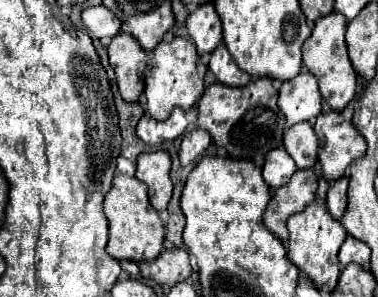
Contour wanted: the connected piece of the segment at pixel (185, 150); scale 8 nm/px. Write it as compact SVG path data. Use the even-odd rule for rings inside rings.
M194 129L192 133L188 133L182 139L182 145L180 145L180 163L182 163L182 167L200 159L206 153L210 141L212 141L212 137L204 129Z

